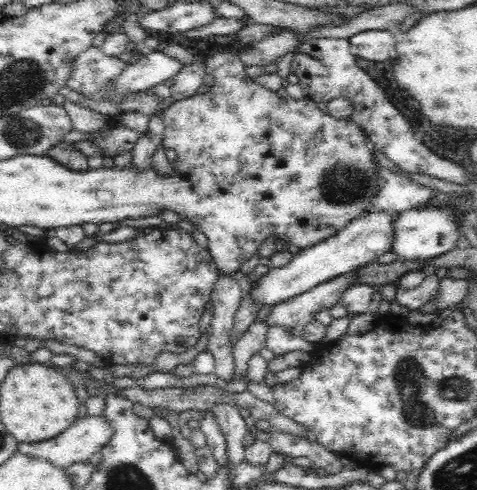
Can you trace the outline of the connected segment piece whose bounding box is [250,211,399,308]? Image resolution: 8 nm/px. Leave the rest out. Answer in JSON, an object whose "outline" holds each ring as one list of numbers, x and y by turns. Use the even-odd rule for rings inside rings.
{"outline":[[370,211,357,219,352,219,334,236,322,240,314,246,302,249,292,260,281,268,270,268,270,271,252,284,251,298,262,308,265,304,275,304,294,298,323,282,328,282,337,276,352,273,359,267,389,252,394,242,394,222,398,213,386,211]]}

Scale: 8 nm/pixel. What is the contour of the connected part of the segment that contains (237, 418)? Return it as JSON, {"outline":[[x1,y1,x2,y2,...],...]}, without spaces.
{"outline":[[218,404,209,408,226,437,226,449,228,449,226,468,228,469,245,458,245,448,242,442,248,434,248,428,238,408,236,404]]}

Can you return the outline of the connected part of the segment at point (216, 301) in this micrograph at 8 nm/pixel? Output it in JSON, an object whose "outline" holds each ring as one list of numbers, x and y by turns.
{"outline":[[218,272,218,280,212,288,210,302,212,315,210,334,206,351,214,357,214,376,223,380,224,385,232,381,234,376,234,355,230,334,234,324,234,314,240,305,242,289,234,277]]}

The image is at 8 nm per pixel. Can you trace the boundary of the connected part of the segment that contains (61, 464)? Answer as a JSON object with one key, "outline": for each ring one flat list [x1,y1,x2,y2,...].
{"outline":[[86,415,82,418,77,417,76,422,58,436,50,440,43,440,42,442,19,443,16,450,24,455,44,459,48,461,48,463,52,463,54,466,64,469,71,464,88,461,88,458,95,452,102,450,104,445,108,444,110,438,112,438,112,425,110,425,110,421,106,421,104,415]]}

